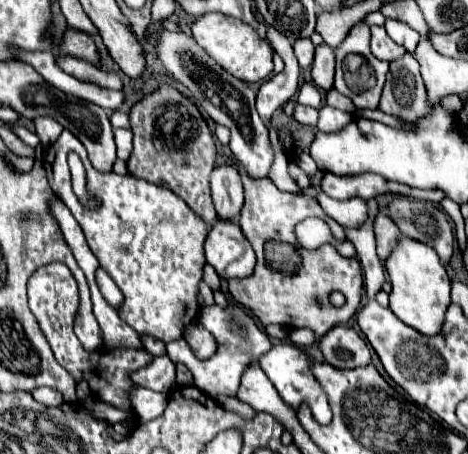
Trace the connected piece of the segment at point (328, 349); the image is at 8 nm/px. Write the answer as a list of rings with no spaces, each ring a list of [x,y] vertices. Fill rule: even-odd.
[[[337,325],[321,337],[321,351],[327,363],[339,369],[355,369],[371,363],[367,343],[351,327]]]

